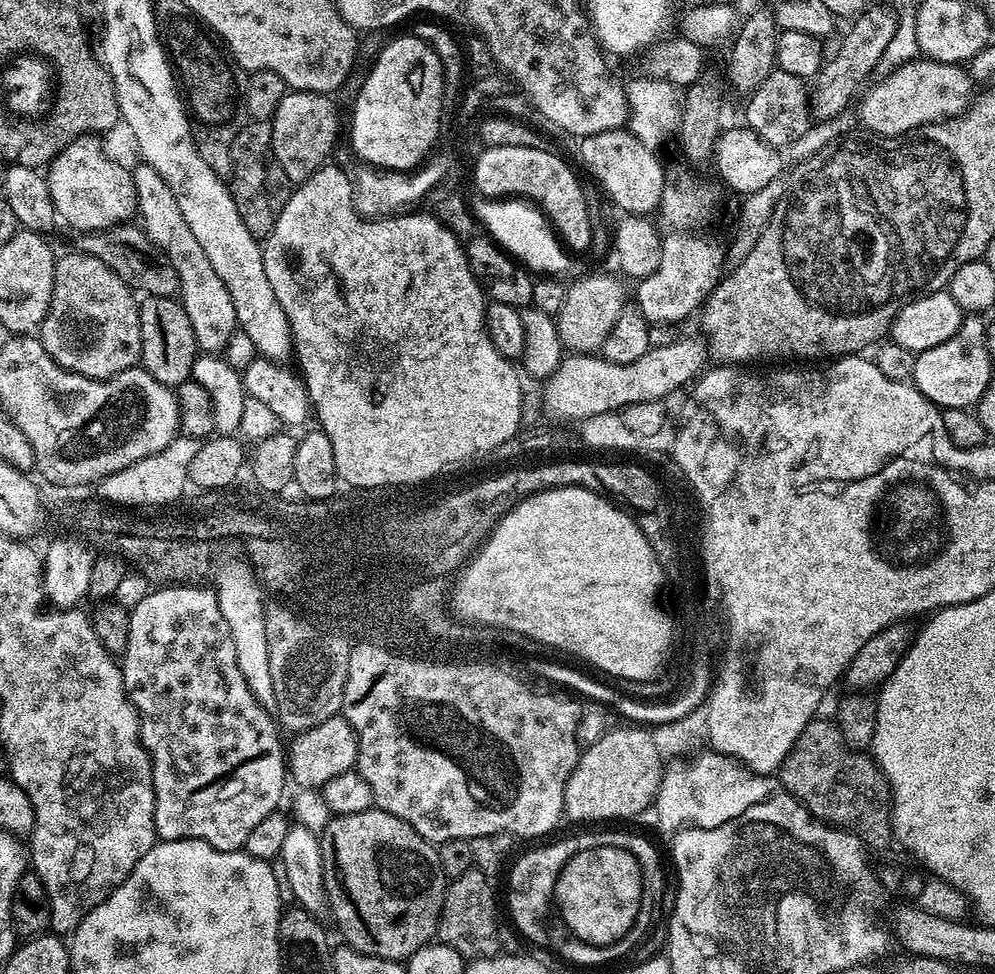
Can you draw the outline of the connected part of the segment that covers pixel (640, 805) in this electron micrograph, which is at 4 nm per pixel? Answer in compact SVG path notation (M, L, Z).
M624 726L628 728L616 728L613 730L605 731L593 745L585 747L580 754L580 760L576 764L576 768L570 774L570 778L566 782L566 790L564 791L564 811L566 813L567 819L572 820L624 820L627 816L636 816L639 812L644 812L653 807L654 801L656 799L656 793L660 791L660 781L664 779L664 774L666 771L665 765L662 766L662 757L658 748L655 746L655 738L653 733L649 731L647 727L644 726Z

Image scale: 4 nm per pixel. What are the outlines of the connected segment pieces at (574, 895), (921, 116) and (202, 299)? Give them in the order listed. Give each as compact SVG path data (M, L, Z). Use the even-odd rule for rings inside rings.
M614 846L587 848L574 854L574 858L566 862L562 874L558 874L556 879L554 908L560 911L561 918L559 919L565 927L578 938L584 939L586 943L607 946L623 941L625 939L623 936L631 930L632 923L637 923L643 900L644 883L634 854L626 854L626 850L618 850Z
M917 58L879 78L881 80L876 85L873 83L858 100L860 120L864 123L861 125L879 136L904 136L923 124L953 120L955 116L967 112L974 100L971 71L960 64Z
M143 162L131 169L134 190L136 191L136 212L140 216L139 223L146 235L170 258L174 270L178 274L180 291L178 299L186 310L186 318L190 318L190 326L194 326L194 338L197 345L205 353L223 353L226 342L230 342L230 334L238 330L234 302L230 302L230 290L226 290L226 282L218 278L210 258L206 258L206 250L202 250L198 238L186 226L186 218L182 218L182 210L178 210L178 198L174 198L174 190L166 186L162 174L154 170L154 166Z

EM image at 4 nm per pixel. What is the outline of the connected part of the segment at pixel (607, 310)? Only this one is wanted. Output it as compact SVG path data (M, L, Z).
M592 272L589 276L567 285L568 293L562 302L562 310L556 313L554 319L560 341L569 353L599 353L620 316L626 312L623 284L625 281L619 275L616 276L611 276L608 272Z

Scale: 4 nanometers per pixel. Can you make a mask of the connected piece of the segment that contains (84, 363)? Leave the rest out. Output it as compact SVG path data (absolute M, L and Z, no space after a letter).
M79 250L68 252L56 261L54 290L38 339L46 354L67 372L108 380L140 364L142 334L137 297L130 285L98 258Z

